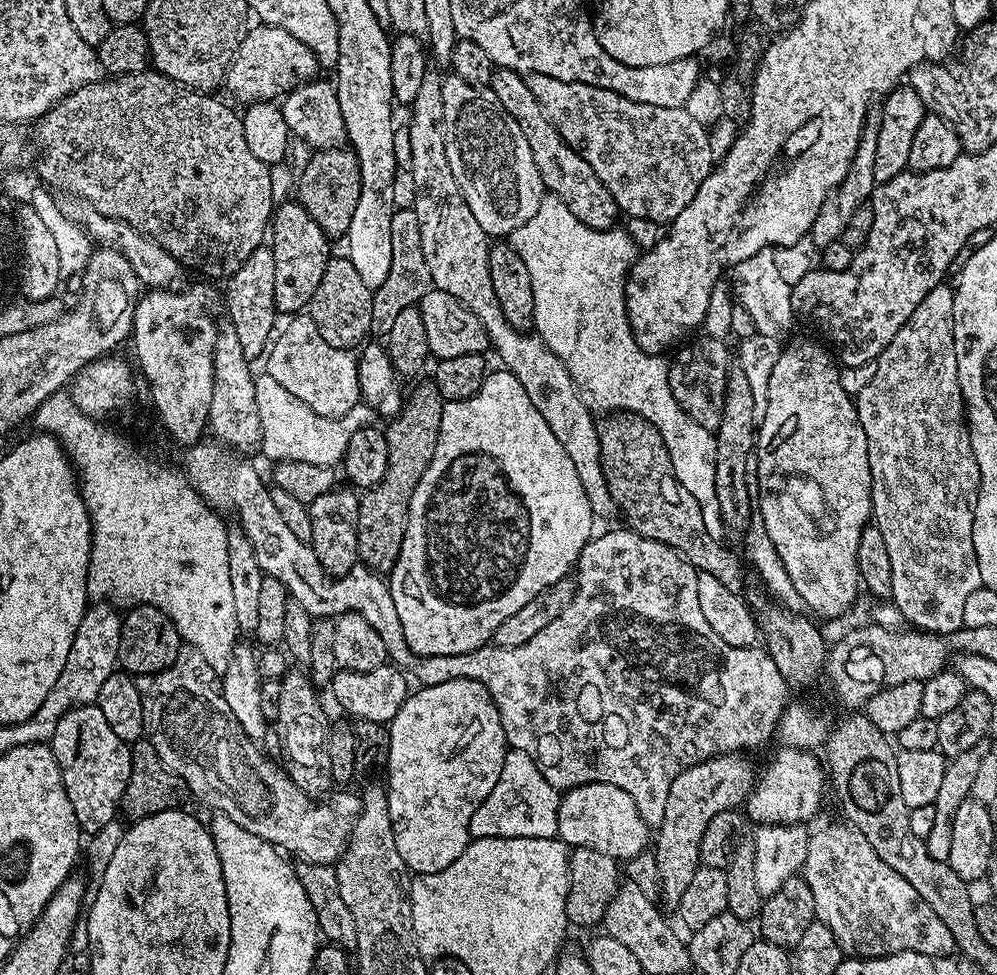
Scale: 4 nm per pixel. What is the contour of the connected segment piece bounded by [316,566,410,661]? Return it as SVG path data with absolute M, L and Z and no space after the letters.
M357 566L349 570L344 576L335 577L332 584L320 584L316 588L316 608L321 617L332 618L342 612L357 612L378 630L382 642L386 642L386 650L393 661L409 659L408 644L404 641L402 626L398 622L398 610L394 610L394 598L391 587L384 584L379 575L368 568Z

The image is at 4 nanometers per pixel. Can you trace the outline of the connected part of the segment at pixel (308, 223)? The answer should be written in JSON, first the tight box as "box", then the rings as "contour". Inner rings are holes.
{"box":[270,202,330,314],"contour":[[[288,202],[275,205],[270,221],[270,247],[274,254],[274,298],[277,313],[300,314],[307,309],[314,298],[314,290],[318,290],[318,282],[322,282],[322,273],[326,271],[330,259],[328,253],[330,237],[318,226],[318,222],[314,222],[314,218],[310,218],[308,211],[299,202],[284,203]]]}

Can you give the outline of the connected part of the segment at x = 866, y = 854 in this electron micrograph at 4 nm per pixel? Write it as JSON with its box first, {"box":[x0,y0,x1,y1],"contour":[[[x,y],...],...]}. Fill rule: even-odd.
{"box":[802,831,956,958],"contour":[[[813,831],[808,838],[802,877],[814,894],[815,919],[831,929],[840,943],[841,953],[852,958],[893,956],[899,952],[917,952],[927,956],[953,955],[956,943],[954,938],[950,938],[950,930],[946,930],[942,918],[938,918],[922,894],[918,894],[918,890],[914,890],[914,886],[910,886],[910,882],[906,882],[898,870],[890,870],[890,866],[886,866],[886,862],[874,854],[874,846],[870,846],[870,842],[866,842],[866,838],[855,831]]]}

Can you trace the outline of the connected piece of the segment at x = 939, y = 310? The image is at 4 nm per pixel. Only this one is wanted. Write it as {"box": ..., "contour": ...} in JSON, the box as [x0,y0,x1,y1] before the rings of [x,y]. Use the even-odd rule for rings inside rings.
{"box":[854,286,981,634],"contour":[[[941,286],[930,290],[926,298],[910,314],[910,318],[894,334],[890,346],[882,350],[882,354],[874,361],[874,378],[866,382],[866,386],[854,398],[856,417],[860,419],[862,430],[866,434],[868,443],[868,462],[872,471],[872,514],[874,525],[882,532],[885,538],[887,553],[890,556],[890,574],[893,575],[891,603],[896,603],[896,608],[916,628],[924,632],[945,632],[951,634],[959,632],[964,627],[962,612],[966,610],[966,600],[974,590],[981,588],[978,558],[974,550],[974,518],[976,517],[976,495],[980,492],[980,471],[978,462],[974,458],[974,450],[968,433],[968,421],[964,406],[964,395],[958,382],[958,358],[954,354],[954,291],[951,287]]]}

